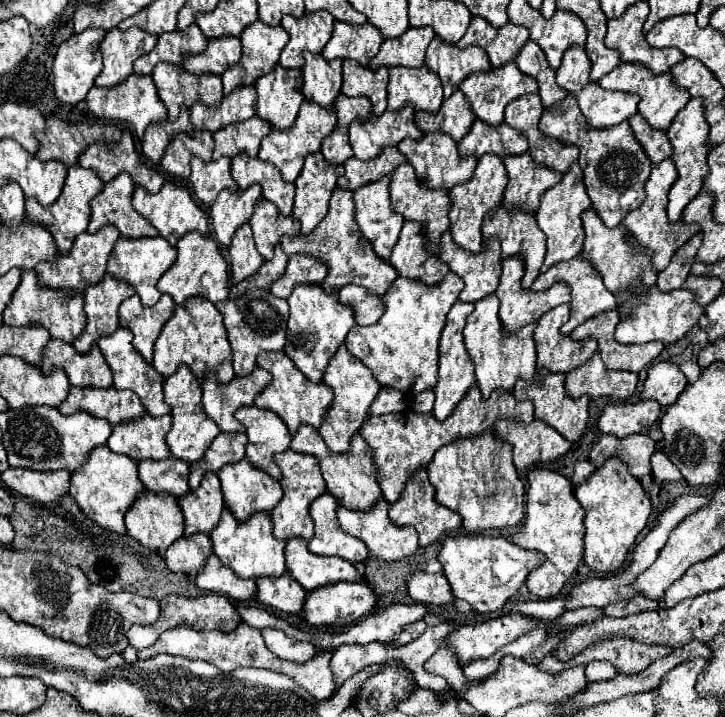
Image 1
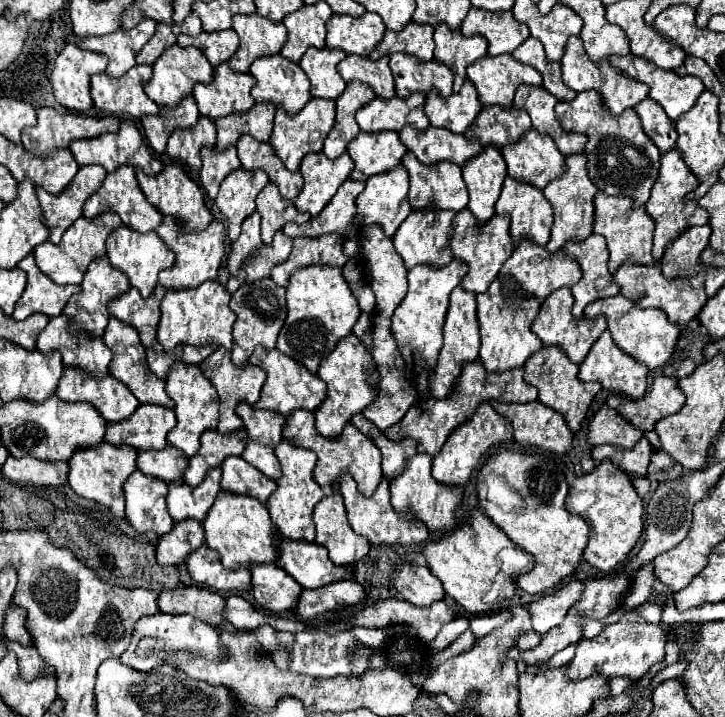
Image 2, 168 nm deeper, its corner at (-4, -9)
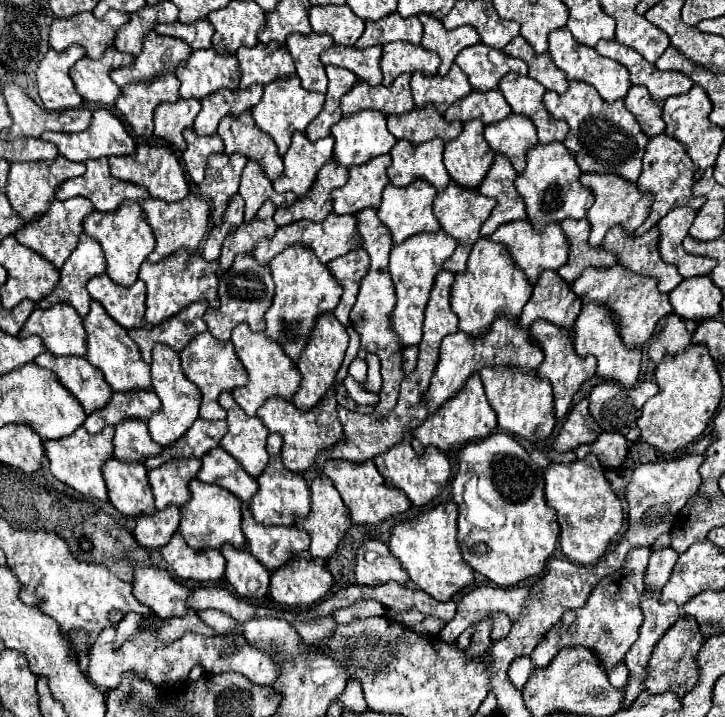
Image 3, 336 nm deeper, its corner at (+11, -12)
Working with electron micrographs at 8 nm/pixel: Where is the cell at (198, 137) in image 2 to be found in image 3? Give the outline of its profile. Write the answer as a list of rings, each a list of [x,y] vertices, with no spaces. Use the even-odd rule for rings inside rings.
[[[180,98],[176,104],[158,104],[154,112],[154,134],[166,140],[172,148],[184,152],[186,142],[182,130],[194,124],[194,116],[198,114],[198,110],[198,100]]]

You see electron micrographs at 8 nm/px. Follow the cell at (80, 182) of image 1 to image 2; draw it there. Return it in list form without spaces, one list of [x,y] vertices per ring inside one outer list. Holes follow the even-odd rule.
[[[87,165],[87,167],[79,167],[69,189],[59,195],[45,193],[43,189],[37,187],[37,199],[43,209],[43,219],[45,225],[51,229],[51,237],[49,237],[51,243],[57,245],[63,233],[83,215],[83,205],[87,197],[91,197],[99,189],[99,185],[103,185],[105,177],[107,171],[103,167]]]

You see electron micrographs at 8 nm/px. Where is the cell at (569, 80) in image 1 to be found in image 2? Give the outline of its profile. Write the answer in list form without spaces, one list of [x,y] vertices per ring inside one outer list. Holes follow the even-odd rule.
[[[571,37],[571,39],[567,41],[565,55],[563,55],[563,59],[561,59],[561,69],[563,69],[563,83],[565,83],[567,87],[571,87],[573,91],[581,93],[581,91],[587,91],[587,89],[595,89],[597,93],[601,93],[601,101],[603,101],[603,105],[609,109],[609,113],[611,113],[613,117],[619,117],[625,109],[639,105],[639,103],[647,97],[647,93],[649,93],[647,85],[643,85],[643,83],[639,83],[639,81],[631,81],[631,79],[619,75],[619,71],[617,71],[615,67],[611,67],[609,61],[601,61],[599,65],[591,63],[579,37]]]

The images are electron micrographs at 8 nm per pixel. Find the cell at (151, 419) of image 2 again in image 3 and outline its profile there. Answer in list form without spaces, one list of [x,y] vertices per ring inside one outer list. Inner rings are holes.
[[[114,392],[112,400],[92,412],[86,422],[84,428],[90,434],[100,432],[106,424],[118,424],[124,418],[140,418],[140,420],[148,420],[156,410],[160,410],[160,398],[156,396],[156,392]]]

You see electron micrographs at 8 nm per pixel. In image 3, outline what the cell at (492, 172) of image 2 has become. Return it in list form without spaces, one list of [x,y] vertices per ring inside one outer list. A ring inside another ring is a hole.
[[[470,120],[464,122],[460,136],[446,142],[444,166],[450,178],[466,188],[478,188],[494,160],[494,152],[488,148],[482,130],[482,122]]]

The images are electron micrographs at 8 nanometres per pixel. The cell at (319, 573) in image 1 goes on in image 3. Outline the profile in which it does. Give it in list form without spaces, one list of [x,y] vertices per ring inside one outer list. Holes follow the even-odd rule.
[[[242,502],[242,532],[248,550],[272,572],[296,554],[306,554],[310,536],[296,526],[264,526],[258,524],[248,504]]]

